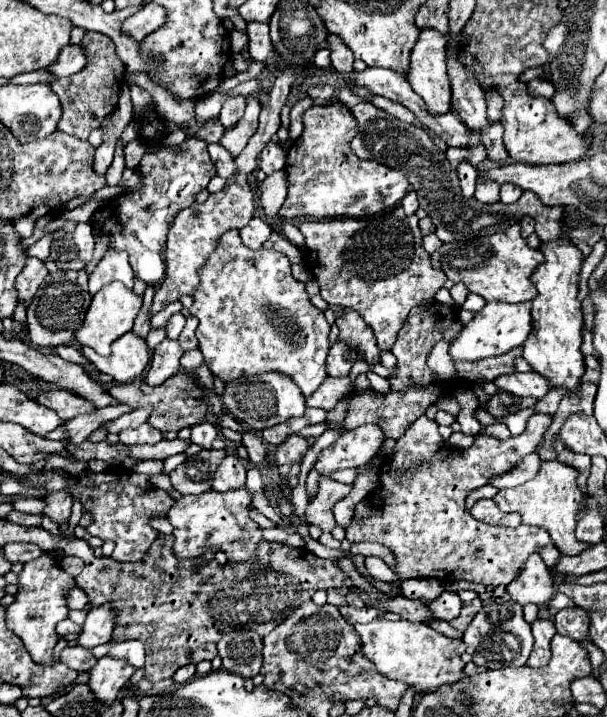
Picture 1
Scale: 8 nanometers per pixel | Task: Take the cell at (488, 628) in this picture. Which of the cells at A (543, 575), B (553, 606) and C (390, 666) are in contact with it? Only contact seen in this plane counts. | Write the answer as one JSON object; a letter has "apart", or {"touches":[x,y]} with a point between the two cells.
{"A":{"touches":[514,600]},"B":"apart","C":{"touches":[465,645]}}

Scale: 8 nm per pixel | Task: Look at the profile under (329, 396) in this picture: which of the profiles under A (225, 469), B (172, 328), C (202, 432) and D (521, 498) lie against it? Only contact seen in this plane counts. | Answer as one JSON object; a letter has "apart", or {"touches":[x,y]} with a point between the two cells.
{"A":"apart","B":"apart","C":"apart","D":"apart"}

